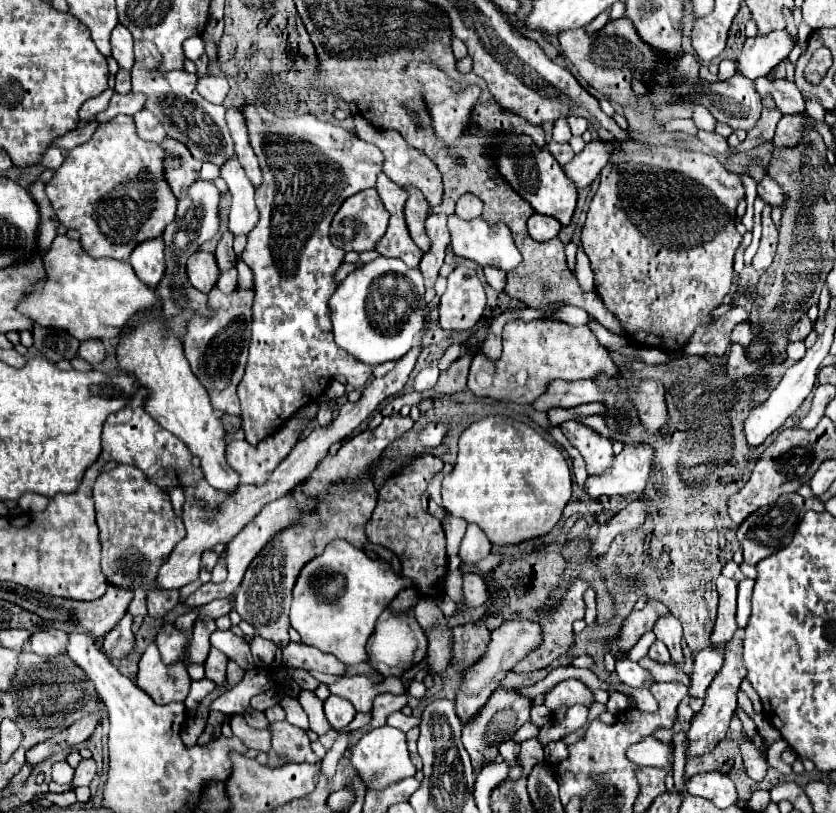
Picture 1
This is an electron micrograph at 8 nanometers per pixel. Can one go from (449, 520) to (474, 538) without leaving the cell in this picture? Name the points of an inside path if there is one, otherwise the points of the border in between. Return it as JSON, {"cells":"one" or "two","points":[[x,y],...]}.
{"cells":"two","points":[[462,563],[461,557],[459,556],[459,550],[460,545],[462,543],[462,538],[464,538],[464,534],[466,534],[468,525]]}

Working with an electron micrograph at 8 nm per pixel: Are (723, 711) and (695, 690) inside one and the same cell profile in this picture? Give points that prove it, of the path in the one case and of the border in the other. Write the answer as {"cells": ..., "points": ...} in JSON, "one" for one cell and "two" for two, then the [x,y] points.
{"cells":"two","points":[[703,699],[706,696],[708,686],[716,677],[716,674],[720,672],[721,667],[724,667],[725,654],[723,647]]}

